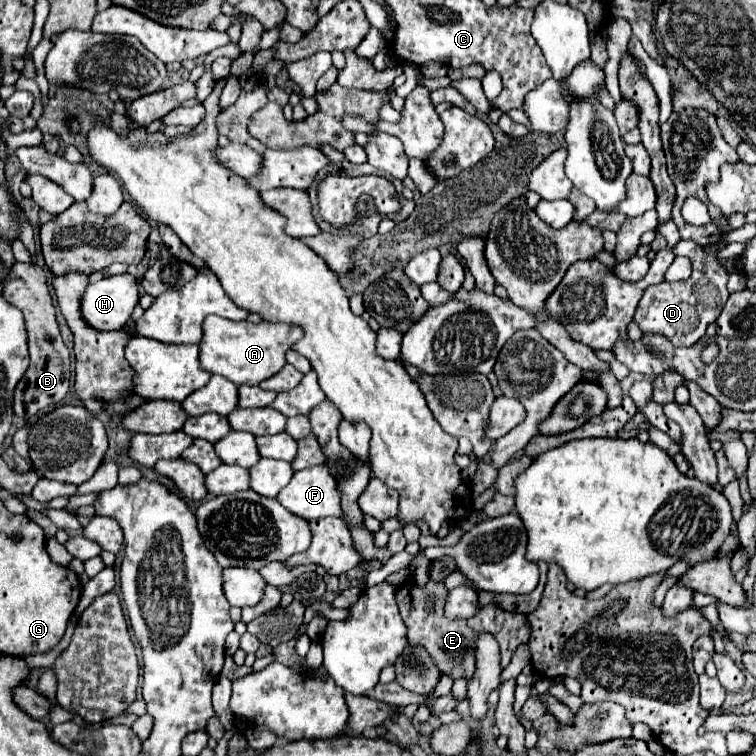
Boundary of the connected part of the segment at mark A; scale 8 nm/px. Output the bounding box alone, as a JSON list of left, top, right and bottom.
[199,316,301,386]

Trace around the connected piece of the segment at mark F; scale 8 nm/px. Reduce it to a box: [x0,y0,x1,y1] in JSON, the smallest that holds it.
[277,464,341,520]

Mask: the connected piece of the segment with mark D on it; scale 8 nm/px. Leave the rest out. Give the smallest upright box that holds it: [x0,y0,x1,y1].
[635,240,729,346]

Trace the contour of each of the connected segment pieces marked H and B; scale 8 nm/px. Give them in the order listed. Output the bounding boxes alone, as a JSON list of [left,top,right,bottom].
[[81,274,137,330],[3,262,71,420]]

